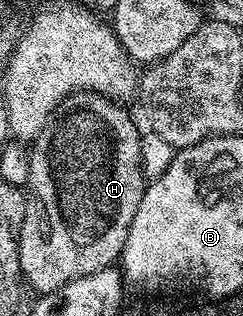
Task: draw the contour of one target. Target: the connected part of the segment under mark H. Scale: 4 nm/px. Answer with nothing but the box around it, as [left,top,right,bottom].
[19,93,145,293]

